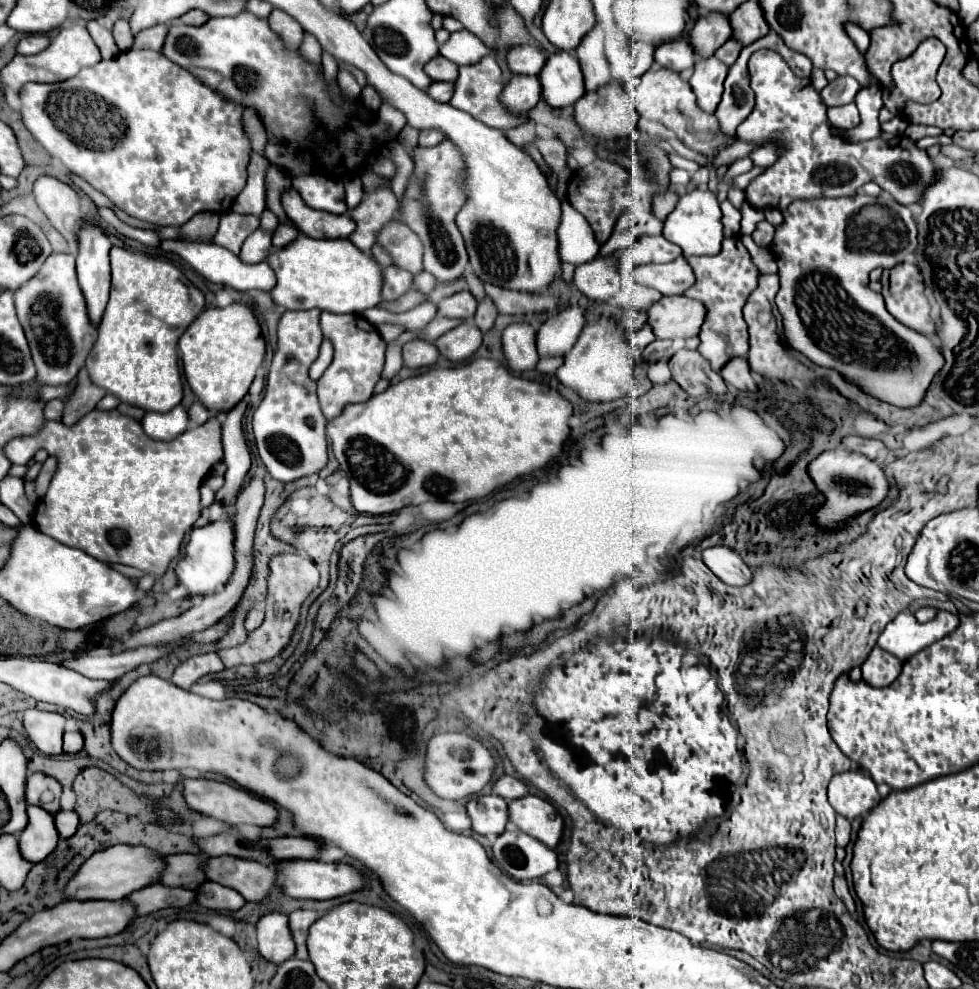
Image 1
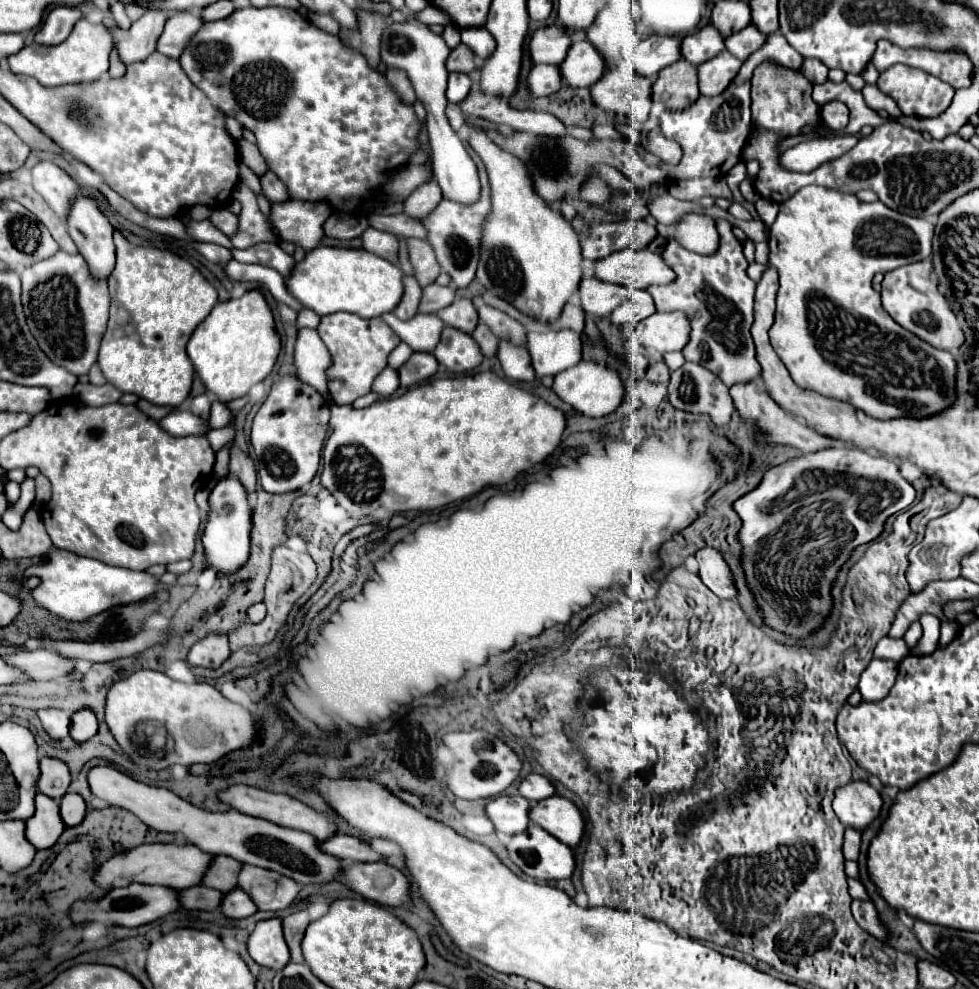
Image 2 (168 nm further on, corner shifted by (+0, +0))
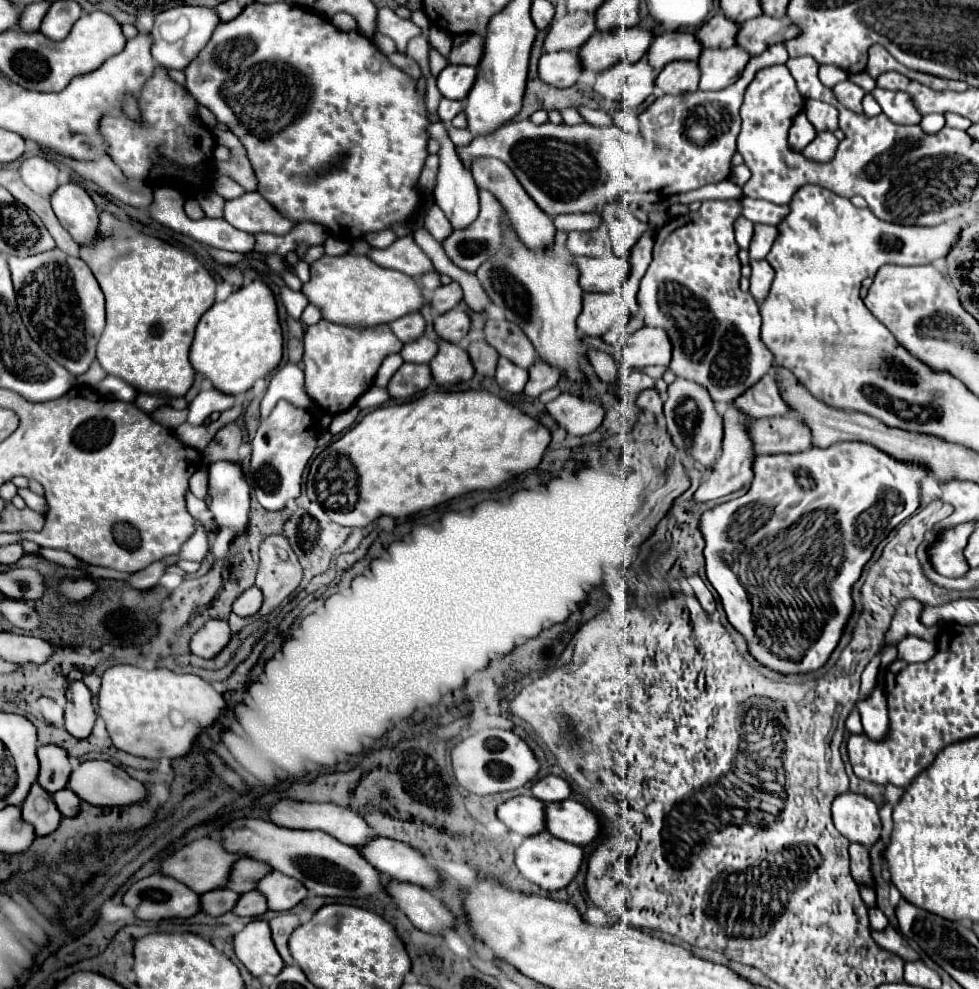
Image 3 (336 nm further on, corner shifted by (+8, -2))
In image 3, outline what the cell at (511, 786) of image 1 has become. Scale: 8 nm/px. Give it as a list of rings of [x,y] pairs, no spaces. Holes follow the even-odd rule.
[[[546,775],[542,779],[538,779],[532,787],[530,787],[532,797],[538,797],[544,803],[552,803],[552,801],[562,801],[568,799],[570,795],[570,785],[556,775]]]

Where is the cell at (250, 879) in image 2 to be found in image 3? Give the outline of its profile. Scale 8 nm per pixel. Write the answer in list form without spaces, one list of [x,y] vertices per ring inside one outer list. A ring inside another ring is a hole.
[[[274,871],[258,881],[256,891],[266,897],[270,911],[288,911],[308,895],[308,889],[304,885],[298,885],[298,881],[292,877],[282,877],[282,873]]]

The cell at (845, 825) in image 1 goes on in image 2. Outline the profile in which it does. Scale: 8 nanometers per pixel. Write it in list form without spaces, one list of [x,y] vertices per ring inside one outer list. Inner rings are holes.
[[[846,829],[846,835],[844,835],[844,857],[852,859],[852,861],[858,861],[858,855],[860,855],[860,833],[854,831],[854,829]]]

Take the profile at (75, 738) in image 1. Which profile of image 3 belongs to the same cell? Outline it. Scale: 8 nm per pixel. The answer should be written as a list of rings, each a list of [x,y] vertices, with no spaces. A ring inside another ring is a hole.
[[[76,681],[66,693],[66,713],[64,713],[64,729],[72,737],[88,737],[96,719],[94,705],[92,705],[92,695],[86,689],[84,683]]]

